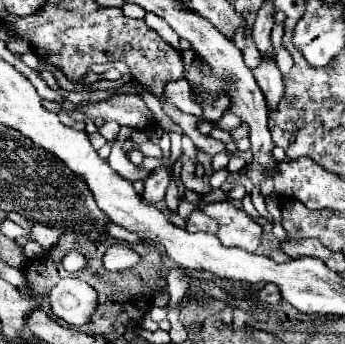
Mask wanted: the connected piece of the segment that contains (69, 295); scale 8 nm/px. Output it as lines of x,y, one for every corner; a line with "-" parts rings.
64,278
50,293
52,313
70,325
84,325
98,303
96,291
79,278

